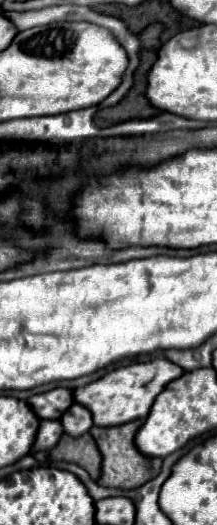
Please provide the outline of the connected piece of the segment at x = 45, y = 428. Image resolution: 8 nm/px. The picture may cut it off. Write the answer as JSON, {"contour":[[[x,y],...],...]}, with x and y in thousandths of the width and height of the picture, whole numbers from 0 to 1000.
{"contour":[[[189,800],[152,861],[161,857],[226,857],[226,853],[244,853],[272,842],[281,827],[290,827],[290,811],[281,811],[272,800]]]}

